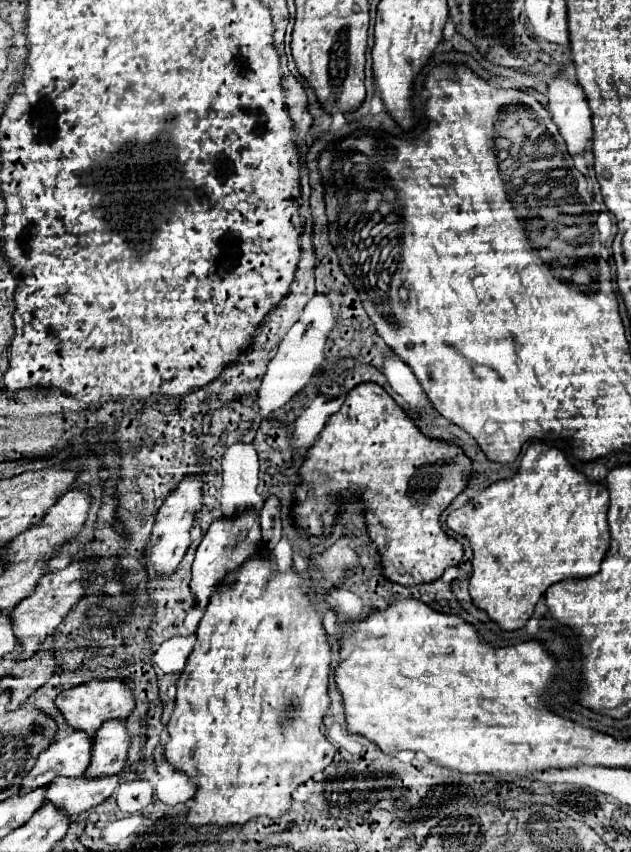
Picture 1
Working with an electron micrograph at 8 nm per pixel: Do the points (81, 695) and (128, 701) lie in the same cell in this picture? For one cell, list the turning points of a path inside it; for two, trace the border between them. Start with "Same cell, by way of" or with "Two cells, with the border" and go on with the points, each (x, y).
Same cell, by way of (104, 699), (116, 697)

